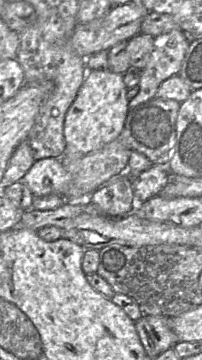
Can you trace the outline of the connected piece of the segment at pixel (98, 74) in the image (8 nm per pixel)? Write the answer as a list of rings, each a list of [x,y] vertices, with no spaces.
[[[109,69],[88,70],[65,116],[63,133],[68,152],[92,153],[120,136],[129,111],[127,91],[123,74]]]

